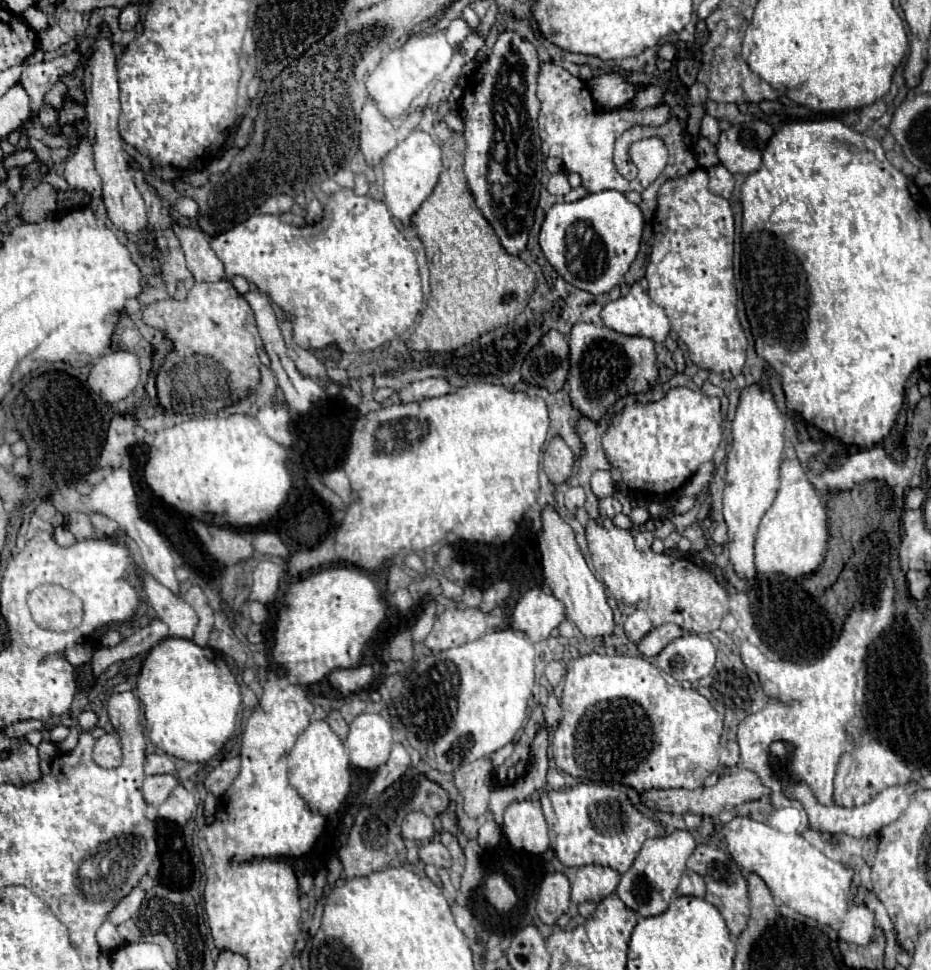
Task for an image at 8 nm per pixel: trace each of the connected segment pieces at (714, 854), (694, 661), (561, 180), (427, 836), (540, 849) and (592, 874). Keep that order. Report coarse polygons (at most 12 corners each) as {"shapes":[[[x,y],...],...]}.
{"shapes":[[[699,844],[687,868],[739,936],[749,918],[745,876],[729,854]],[[697,634],[669,642],[657,666],[679,682],[705,678],[715,646]],[[551,174],[547,192],[565,196],[571,190],[567,174]],[[407,814],[401,828],[407,840],[431,840],[431,818]],[[537,800],[507,806],[503,834],[511,848],[543,854],[547,822]],[[581,866],[571,900],[601,902],[621,876],[609,866]]]}

